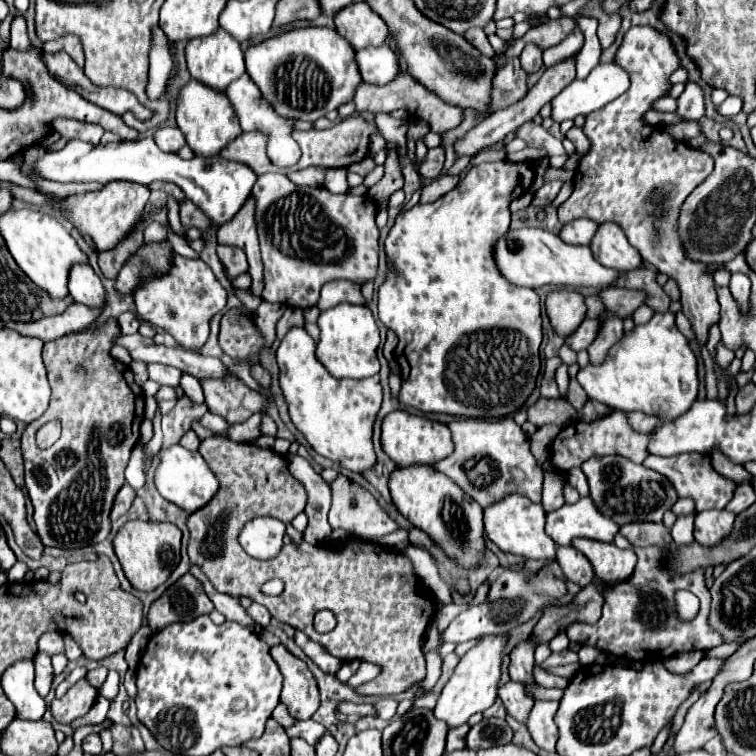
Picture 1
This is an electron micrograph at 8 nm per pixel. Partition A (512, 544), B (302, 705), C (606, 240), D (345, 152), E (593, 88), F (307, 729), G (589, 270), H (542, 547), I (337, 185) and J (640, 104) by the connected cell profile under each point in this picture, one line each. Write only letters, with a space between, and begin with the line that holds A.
A H
B
C
D
E
F
G
I
J

